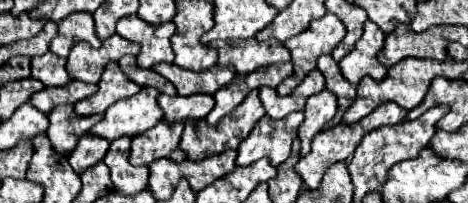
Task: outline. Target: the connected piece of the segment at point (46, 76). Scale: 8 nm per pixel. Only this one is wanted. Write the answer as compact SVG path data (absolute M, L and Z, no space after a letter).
M50 50L42 56L32 58L32 78L40 80L44 86L64 86L70 82L66 70L66 58L56 58Z

